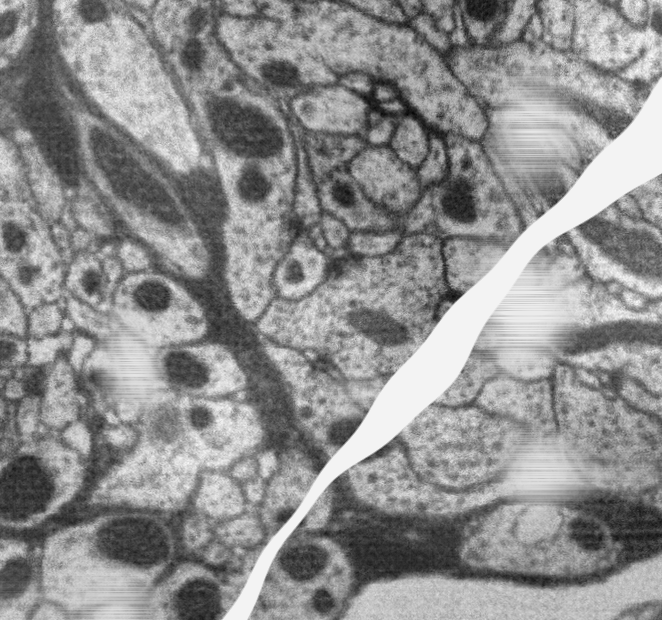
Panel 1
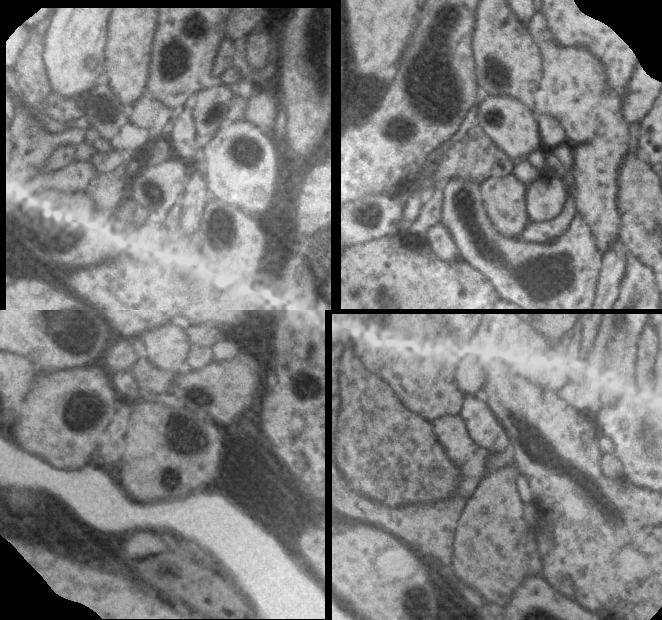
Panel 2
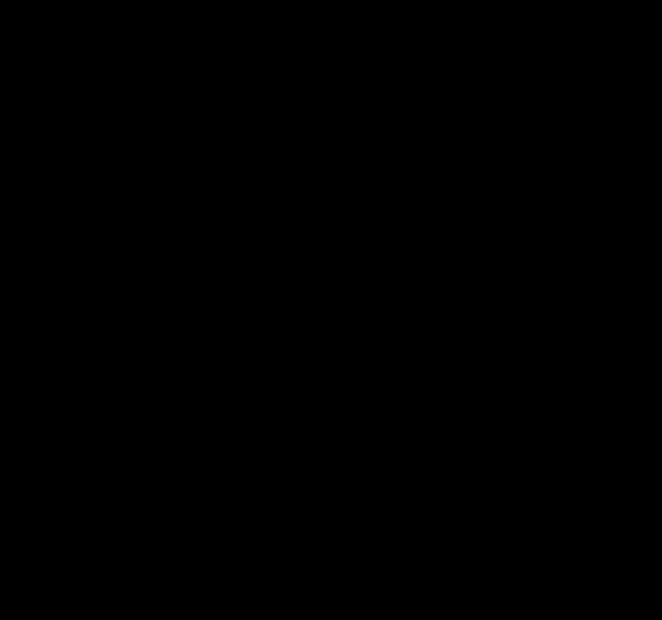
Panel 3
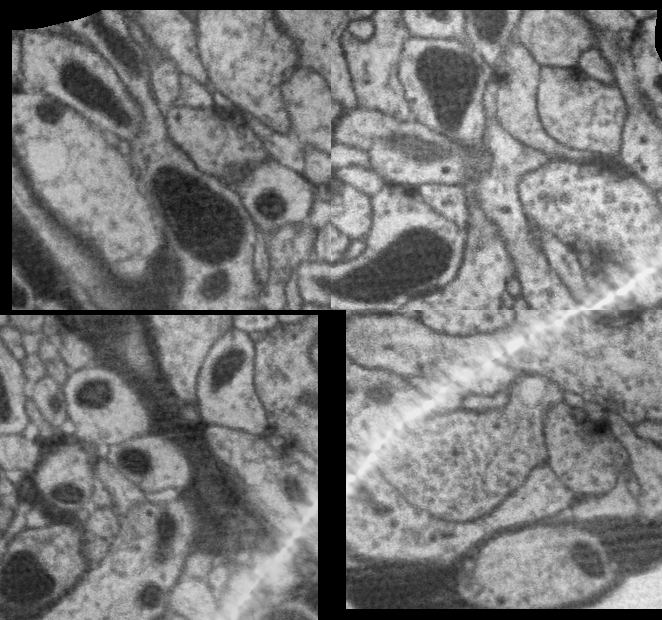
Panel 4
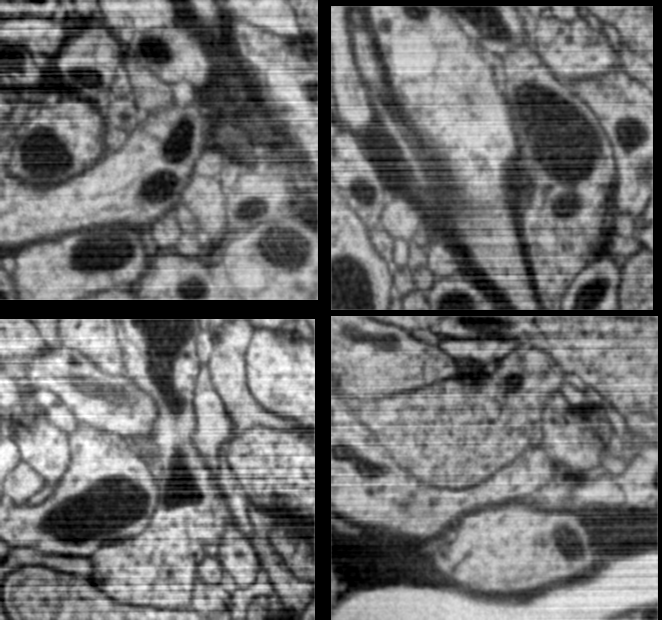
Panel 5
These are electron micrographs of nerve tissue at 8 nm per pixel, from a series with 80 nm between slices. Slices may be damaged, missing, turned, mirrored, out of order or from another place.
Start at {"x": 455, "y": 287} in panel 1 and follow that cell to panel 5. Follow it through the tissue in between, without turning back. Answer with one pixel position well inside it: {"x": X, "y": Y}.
{"x": 156, "y": 325}

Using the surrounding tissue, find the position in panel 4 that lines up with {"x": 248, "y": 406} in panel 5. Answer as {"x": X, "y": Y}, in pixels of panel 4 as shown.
{"x": 540, "y": 145}

